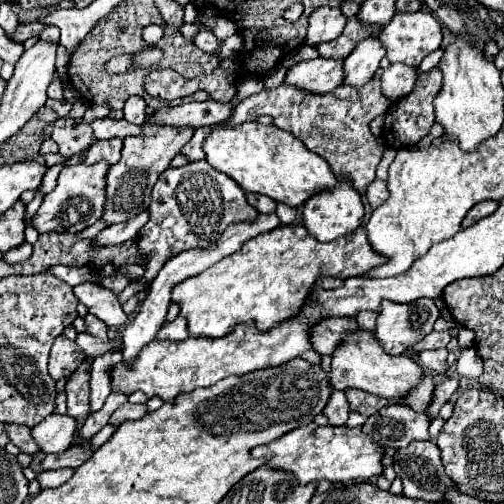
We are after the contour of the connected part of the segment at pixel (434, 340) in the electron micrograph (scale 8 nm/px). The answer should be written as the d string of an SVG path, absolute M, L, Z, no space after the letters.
M432 331L430 335L426 335L426 339L418 341L412 349L414 349L416 355L418 355L418 353L424 351L424 349L440 349L440 347L446 347L450 339L452 339L450 331Z

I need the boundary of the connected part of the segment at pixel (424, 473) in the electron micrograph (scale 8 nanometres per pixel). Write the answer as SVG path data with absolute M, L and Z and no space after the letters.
M414 441L410 447L398 449L394 453L394 471L404 483L404 495L416 497L424 501L444 501L444 491L452 485L452 479L444 473L444 465L440 461L440 449L432 441Z

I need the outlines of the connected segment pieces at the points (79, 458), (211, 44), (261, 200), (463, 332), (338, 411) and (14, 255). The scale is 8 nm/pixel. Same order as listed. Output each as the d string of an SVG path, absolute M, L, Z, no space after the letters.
M90 443L84 445L84 447L78 447L78 445L72 445L68 447L66 451L62 453L56 453L56 455L46 455L40 463L42 469L62 469L62 467L80 467L84 461L88 461L92 455L90 451Z
M200 27L200 33L194 37L194 43L196 43L196 47L200 47L206 53L216 53L222 45L208 27Z
M246 193L246 199L252 207L256 207L260 213L274 213L276 211L276 203L274 199L266 197L266 195L254 195L254 193Z
M462 327L458 333L458 346L460 350L464 350L474 346L475 332Z
M332 389L332 395L328 399L328 405L324 409L324 415L328 417L330 425L344 425L348 419L348 401L346 395L338 389Z
M24 243L24 245L20 245L16 249L10 249L8 253L4 253L2 259L6 259L8 263L24 263L26 259L30 259L30 255L32 255L32 245Z

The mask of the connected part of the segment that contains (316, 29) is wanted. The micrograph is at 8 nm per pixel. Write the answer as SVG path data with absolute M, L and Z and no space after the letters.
M320 7L310 15L306 45L316 47L318 43L334 41L334 37L342 33L342 27L346 27L346 17L342 15L340 9Z

